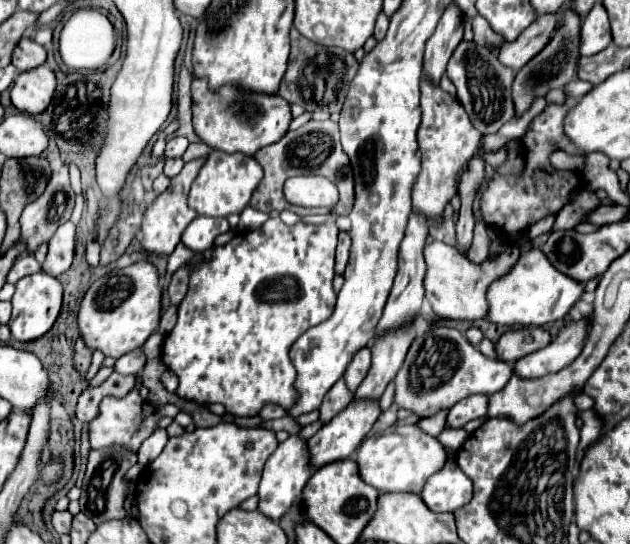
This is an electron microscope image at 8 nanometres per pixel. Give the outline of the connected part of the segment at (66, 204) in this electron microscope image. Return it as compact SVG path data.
M62 164L60 170L52 172L48 186L40 198L30 202L20 218L22 232L20 238L34 252L42 242L48 242L52 234L64 224L74 208L74 192L68 180L68 166Z

